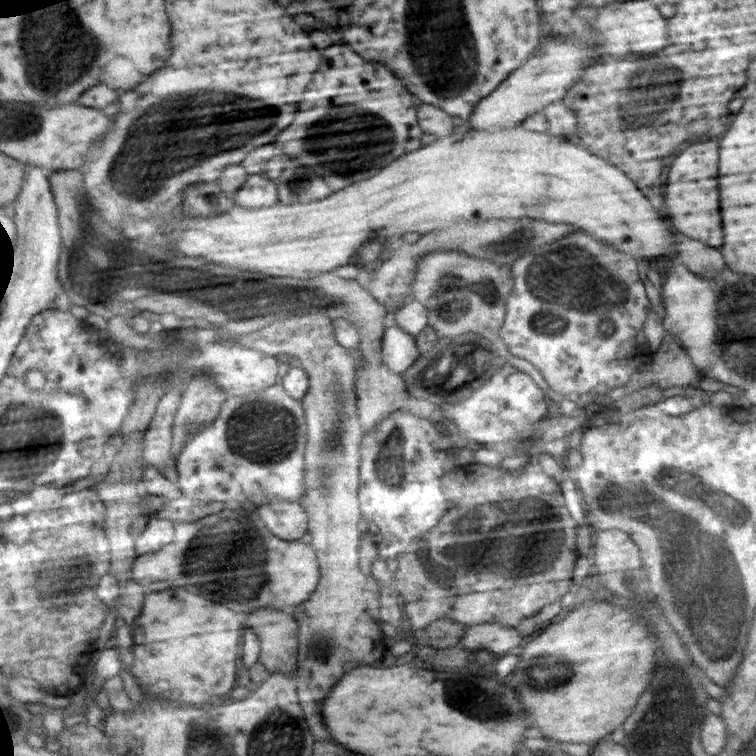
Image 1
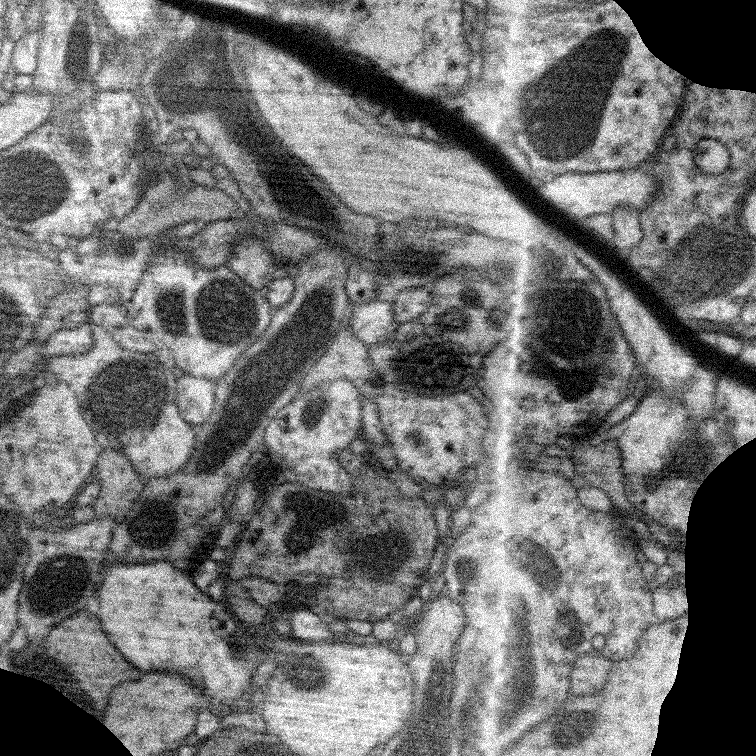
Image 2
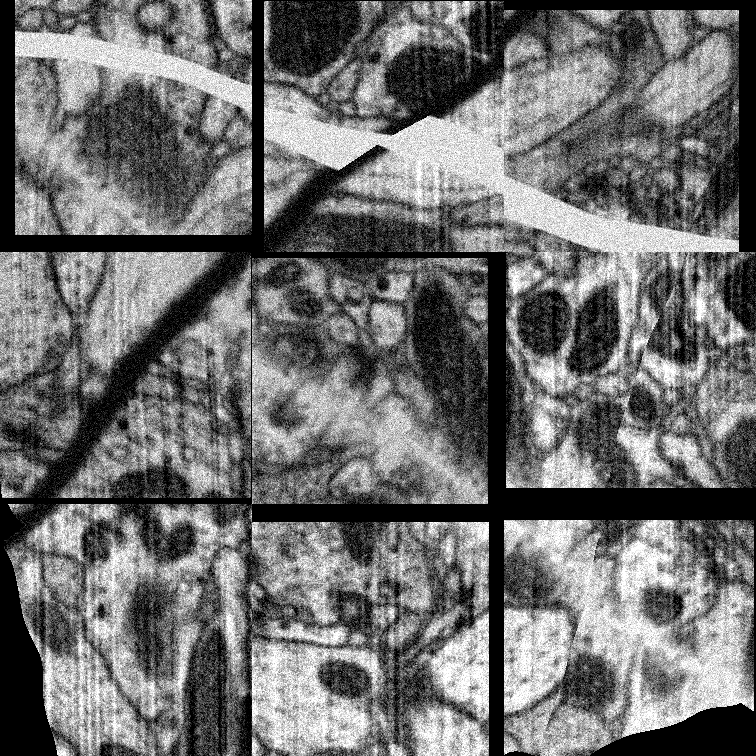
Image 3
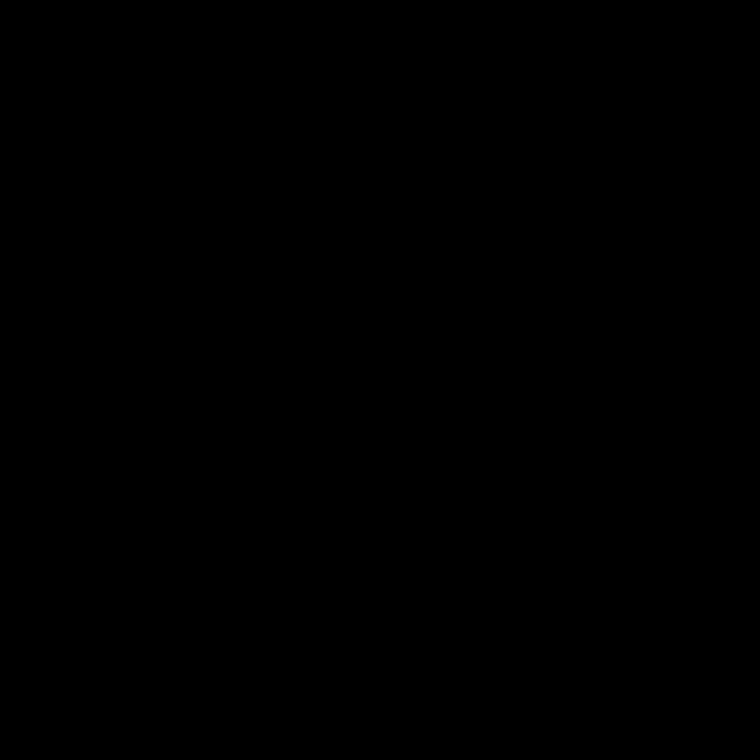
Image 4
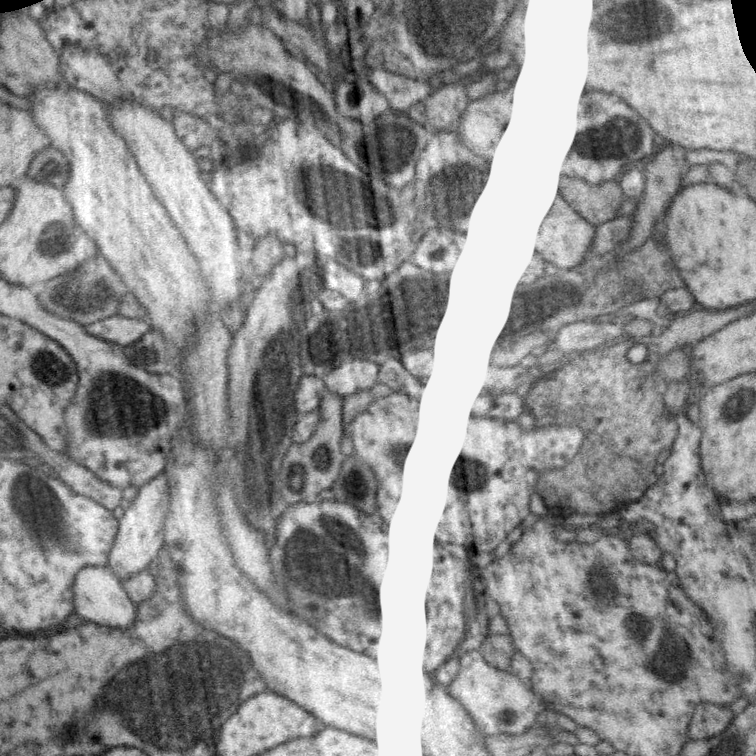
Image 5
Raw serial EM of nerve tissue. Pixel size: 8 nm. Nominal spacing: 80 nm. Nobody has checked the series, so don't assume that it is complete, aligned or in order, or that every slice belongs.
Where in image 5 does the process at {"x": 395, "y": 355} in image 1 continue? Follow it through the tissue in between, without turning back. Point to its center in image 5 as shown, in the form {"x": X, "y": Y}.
{"x": 348, "y": 377}

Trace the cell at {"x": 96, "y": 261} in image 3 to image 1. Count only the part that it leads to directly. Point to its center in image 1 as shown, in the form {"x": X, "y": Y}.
{"x": 691, "y": 202}

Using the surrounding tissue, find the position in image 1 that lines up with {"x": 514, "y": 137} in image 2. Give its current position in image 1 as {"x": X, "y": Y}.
{"x": 414, "y": 95}

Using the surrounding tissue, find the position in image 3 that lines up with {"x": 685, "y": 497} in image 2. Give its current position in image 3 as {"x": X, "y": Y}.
{"x": 66, "y": 424}

